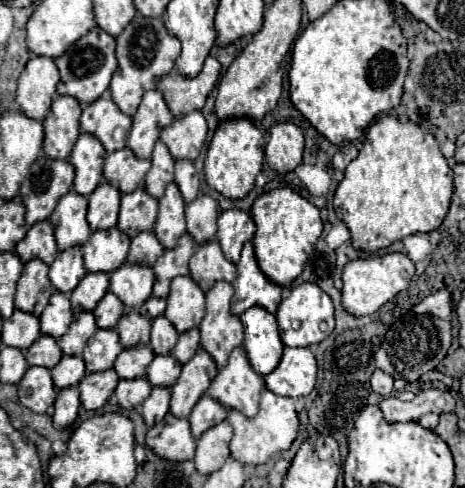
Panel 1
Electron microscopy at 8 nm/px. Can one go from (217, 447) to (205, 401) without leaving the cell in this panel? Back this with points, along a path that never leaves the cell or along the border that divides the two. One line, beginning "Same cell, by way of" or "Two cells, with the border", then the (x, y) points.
Two cells, with the border (197, 439), (202, 434), (204, 434), (206, 430), (209, 430), (210, 428), (213, 428), (216, 424), (219, 424), (220, 422), (226, 420)

